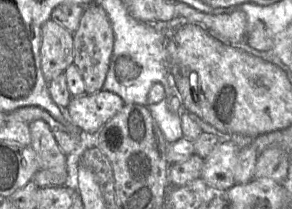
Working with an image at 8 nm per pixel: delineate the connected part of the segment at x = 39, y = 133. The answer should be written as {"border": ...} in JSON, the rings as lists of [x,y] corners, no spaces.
{"border":[[[37,120],[28,126],[31,134],[30,146],[39,159],[40,167],[58,175],[66,175],[68,180],[67,155],[61,151],[48,124]]]}

